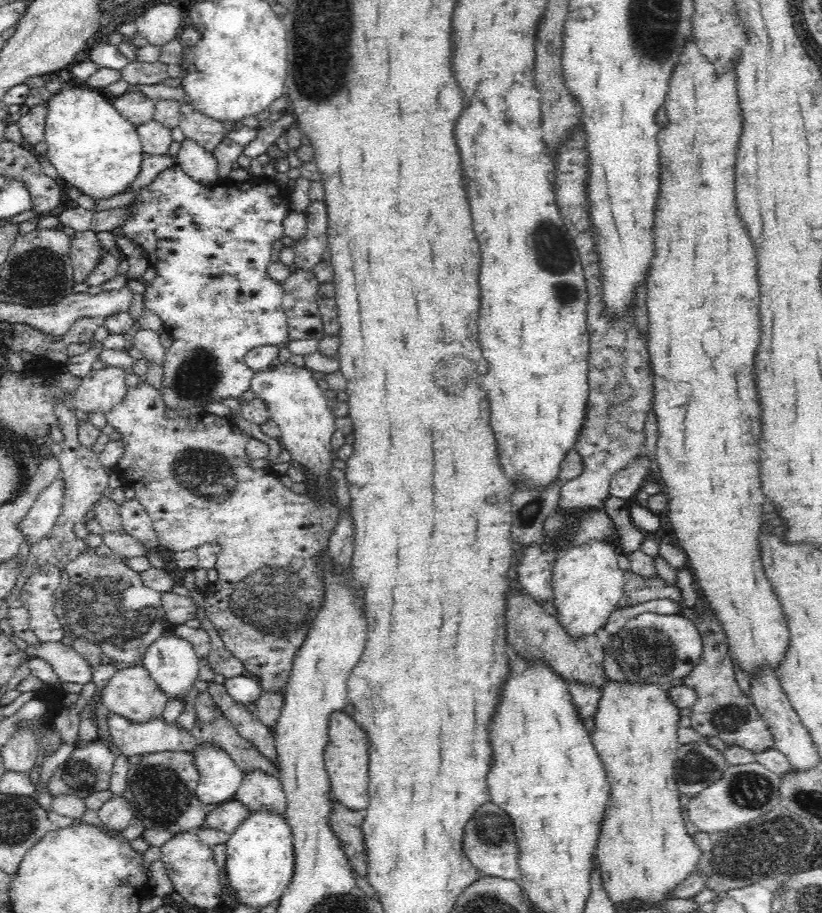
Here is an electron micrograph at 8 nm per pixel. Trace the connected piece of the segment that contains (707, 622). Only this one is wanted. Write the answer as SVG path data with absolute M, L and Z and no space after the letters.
M684 608L680 614L698 628L703 644L698 664L683 677L682 686L690 687L695 694L695 702L690 706L691 713L688 715L691 718L690 726L702 740L718 736L726 746L746 748L756 754L774 748L772 731L760 716L751 697L738 687L738 682L734 679L734 667L727 654L727 644L719 625L710 616L696 618L696 612L692 608Z

